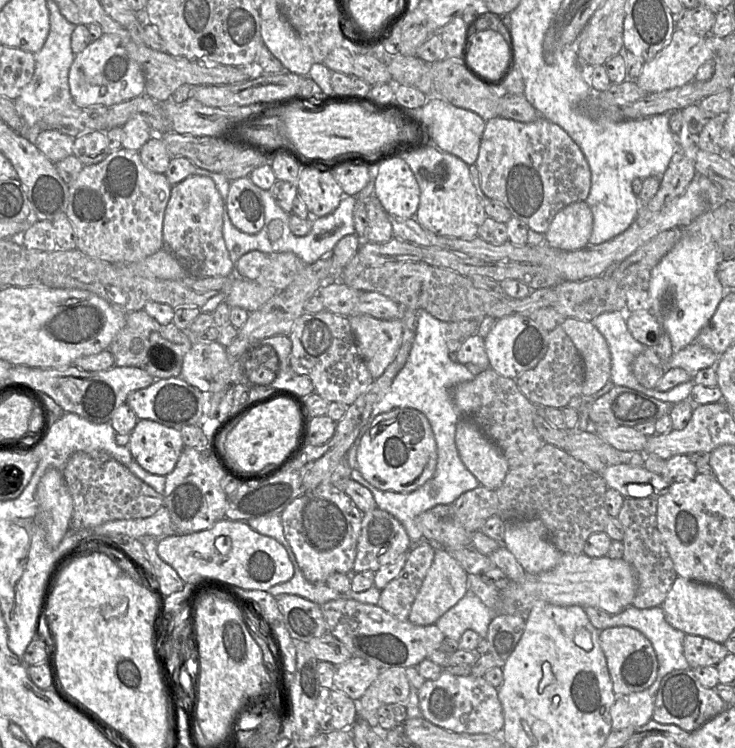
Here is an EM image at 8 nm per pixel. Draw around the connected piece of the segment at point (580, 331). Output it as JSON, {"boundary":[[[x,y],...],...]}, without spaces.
{"boundary":[[[566,318],[561,327],[570,337],[585,365],[581,395],[598,392],[611,376],[611,354],[604,336],[591,321]]]}

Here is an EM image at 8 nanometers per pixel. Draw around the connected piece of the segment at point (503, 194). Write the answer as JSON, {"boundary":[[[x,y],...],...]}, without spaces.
{"boundary":[[[500,116],[486,121],[475,165],[483,193],[504,204],[511,215],[525,222],[529,229],[542,234],[558,211],[571,203],[585,201],[591,188],[590,167],[579,146],[560,126],[541,116],[530,123]]]}

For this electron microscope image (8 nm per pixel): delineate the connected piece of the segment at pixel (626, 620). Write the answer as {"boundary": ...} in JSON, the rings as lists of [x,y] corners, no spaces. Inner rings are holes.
{"boundary":[[[630,606],[619,614],[613,615],[607,622],[607,628],[617,626],[632,627],[644,634],[651,642],[658,660],[658,673],[654,683],[647,689],[651,695],[656,695],[661,682],[665,676],[676,670],[690,669],[688,661],[684,655],[683,643],[686,634],[672,627],[665,619],[664,611],[661,607],[649,609],[638,609]]]}

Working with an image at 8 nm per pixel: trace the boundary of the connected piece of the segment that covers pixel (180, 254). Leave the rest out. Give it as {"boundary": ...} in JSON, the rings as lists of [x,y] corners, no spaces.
{"boundary":[[[191,175],[172,186],[163,220],[164,247],[185,268],[188,276],[193,277],[229,277],[234,273],[235,265],[227,250],[223,237],[223,199],[212,179]]]}

